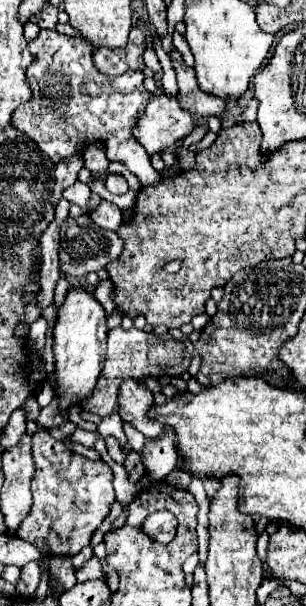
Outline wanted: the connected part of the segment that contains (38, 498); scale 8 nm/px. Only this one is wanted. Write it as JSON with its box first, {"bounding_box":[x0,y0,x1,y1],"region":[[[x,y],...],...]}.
{"bounding_box":[16,430,114,556],"region":[[[48,430],[32,436],[32,454],[36,464],[32,478],[34,504],[16,536],[34,544],[42,554],[76,556],[90,544],[92,534],[110,512],[114,502],[112,470],[104,460],[74,454],[62,440],[52,438]]]}

